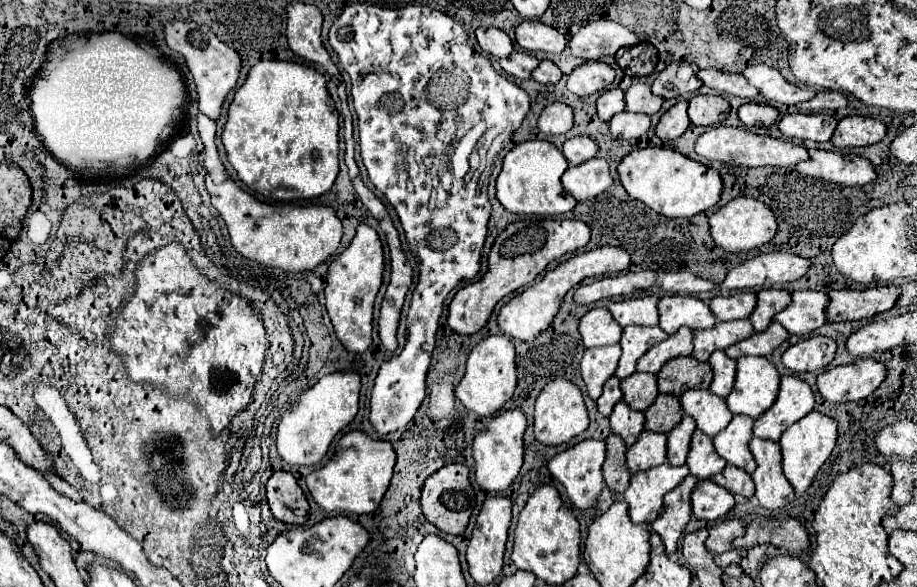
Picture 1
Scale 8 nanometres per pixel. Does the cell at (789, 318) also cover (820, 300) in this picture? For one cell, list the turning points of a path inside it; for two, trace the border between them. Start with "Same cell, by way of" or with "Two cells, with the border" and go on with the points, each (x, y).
Same cell, by way of (787, 316)

